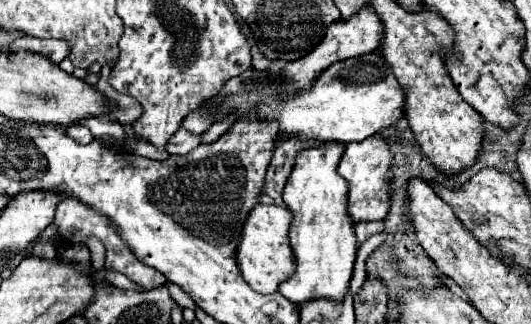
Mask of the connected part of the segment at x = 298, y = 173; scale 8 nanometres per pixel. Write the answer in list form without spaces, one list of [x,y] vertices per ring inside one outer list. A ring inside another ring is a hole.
[[[327,143],[297,155],[297,163],[283,191],[283,201],[293,213],[289,241],[295,255],[295,273],[279,285],[279,293],[301,307],[313,299],[343,301],[353,275],[357,241],[353,223],[345,215],[345,179],[337,173],[337,163],[345,145]]]

